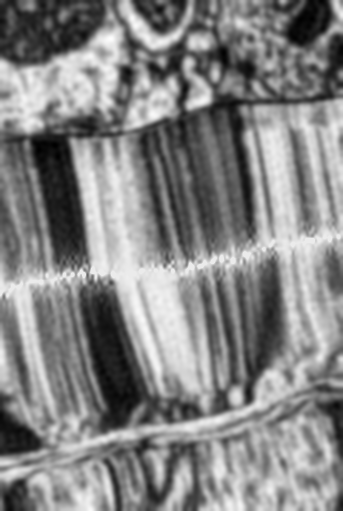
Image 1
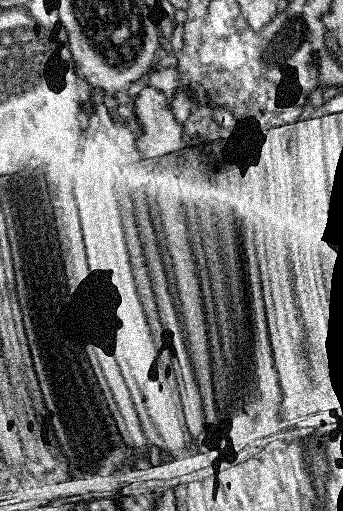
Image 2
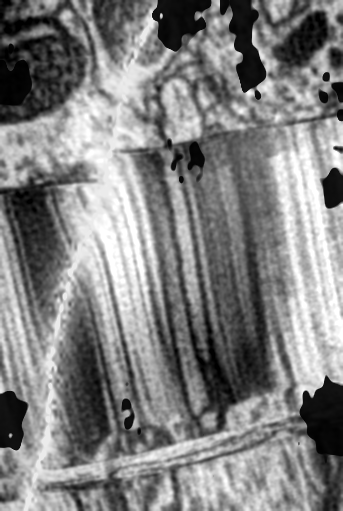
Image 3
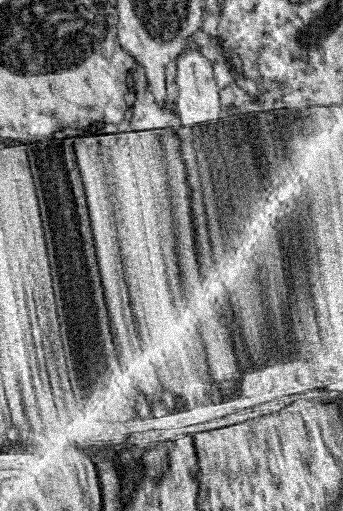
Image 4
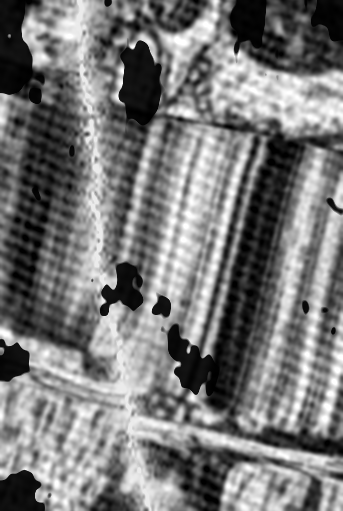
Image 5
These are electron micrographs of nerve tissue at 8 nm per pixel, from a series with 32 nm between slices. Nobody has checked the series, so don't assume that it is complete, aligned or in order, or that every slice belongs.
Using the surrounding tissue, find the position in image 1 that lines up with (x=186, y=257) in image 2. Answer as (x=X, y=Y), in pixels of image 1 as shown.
(x=198, y=203)

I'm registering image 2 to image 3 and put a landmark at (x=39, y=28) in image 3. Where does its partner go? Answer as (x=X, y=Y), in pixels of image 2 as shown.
(x=11, y=19)

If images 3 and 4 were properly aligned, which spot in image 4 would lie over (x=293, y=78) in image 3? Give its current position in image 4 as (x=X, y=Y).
(x=311, y=61)

